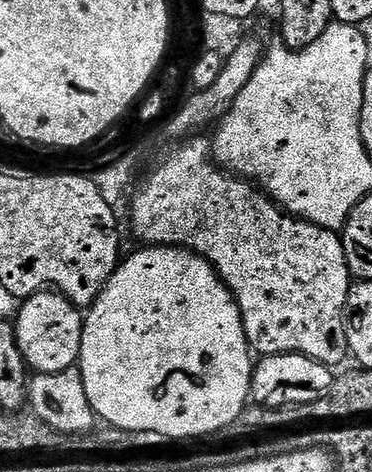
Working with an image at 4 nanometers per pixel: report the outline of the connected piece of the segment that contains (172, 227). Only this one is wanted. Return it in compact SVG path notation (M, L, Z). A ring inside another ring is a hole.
M191 137L186 140L184 147L176 146L171 156L164 163L153 166L146 172L145 178L138 185L139 192L134 192L131 209L132 219L130 230L135 230L135 235L147 245L180 245L191 248L193 251L207 258L212 266L219 273L220 279L231 289L231 294L235 296L236 303L239 304L239 312L243 314L243 328L247 334L247 342L260 356L264 355L284 355L292 351L298 355L308 355L317 361L328 365L336 365L343 358L348 358L347 349L347 298L351 292L353 276L345 261L345 249L343 240L338 234L324 227L319 227L315 223L308 223L307 220L287 214L273 202L270 195L264 193L254 182L242 177L236 177L220 168L213 158L213 143L210 138Z

